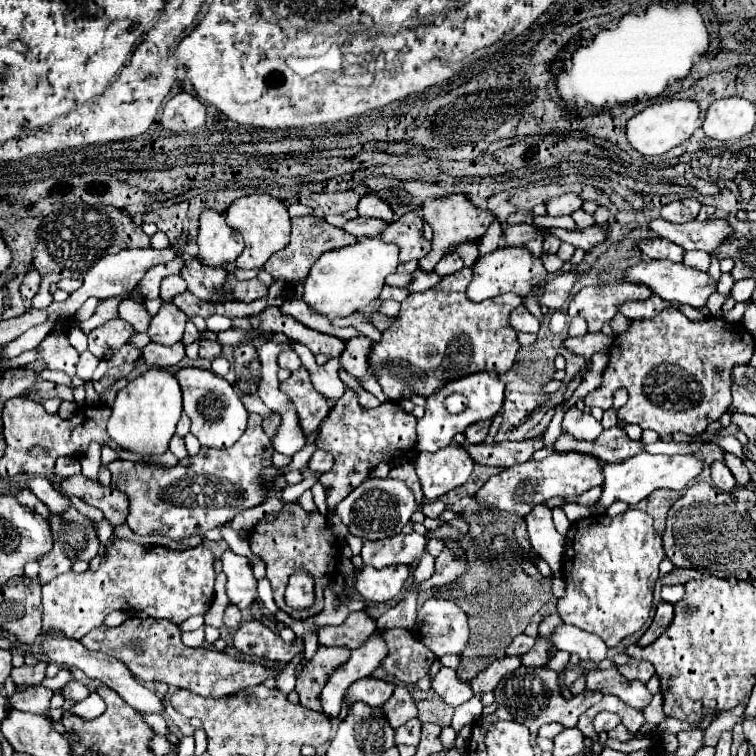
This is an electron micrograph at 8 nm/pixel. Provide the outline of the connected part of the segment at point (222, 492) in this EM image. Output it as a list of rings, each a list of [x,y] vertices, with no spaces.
[[[250,413],[244,435],[230,449],[202,447],[198,455],[184,457],[178,465],[162,469],[144,463],[112,461],[112,487],[126,493],[130,499],[128,525],[138,535],[162,535],[174,541],[204,535],[222,523],[230,523],[236,513],[256,507],[266,499],[268,489],[286,487],[284,477],[264,487],[258,477],[266,465],[272,465],[272,441],[262,431],[262,417]]]

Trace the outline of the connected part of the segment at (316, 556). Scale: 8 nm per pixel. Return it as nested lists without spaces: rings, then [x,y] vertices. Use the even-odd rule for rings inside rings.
[[[288,503],[288,505],[284,505],[284,509],[278,513],[278,517],[274,521],[258,523],[254,527],[254,531],[250,533],[248,541],[250,541],[252,553],[266,563],[266,577],[272,583],[274,601],[276,601],[278,609],[286,611],[290,617],[296,617],[300,613],[298,609],[292,609],[286,605],[284,589],[286,589],[292,573],[306,571],[306,573],[310,573],[310,577],[314,581],[318,581],[318,593],[316,593],[316,599],[314,599],[314,605],[310,607],[310,611],[304,611],[304,615],[298,615],[298,617],[310,617],[310,615],[316,615],[322,611],[324,589],[336,573],[338,555],[340,555],[338,539],[332,533],[328,519],[322,513],[306,513],[298,503]]]

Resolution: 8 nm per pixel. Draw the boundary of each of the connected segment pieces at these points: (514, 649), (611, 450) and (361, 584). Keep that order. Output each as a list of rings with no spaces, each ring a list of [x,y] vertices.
[[[518,635],[506,649],[506,655],[510,657],[520,657],[524,653],[528,653],[530,649],[534,649],[536,645],[536,639],[534,637],[528,637],[528,635]]]
[[[612,427],[602,431],[596,441],[576,443],[576,439],[570,439],[570,435],[562,435],[554,443],[554,451],[560,451],[560,453],[574,451],[574,453],[592,455],[598,459],[598,463],[618,463],[644,451],[644,443],[632,441],[624,429]]]
[[[390,565],[382,569],[364,567],[356,579],[356,589],[366,601],[388,601],[396,597],[410,575],[408,565]]]

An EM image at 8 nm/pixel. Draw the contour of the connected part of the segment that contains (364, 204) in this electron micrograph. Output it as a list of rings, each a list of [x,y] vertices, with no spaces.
[[[374,193],[364,195],[360,199],[358,213],[362,217],[376,217],[376,219],[384,219],[384,221],[392,221],[394,219],[394,211],[388,207],[388,203],[384,199],[380,199],[378,195],[374,195]]]

